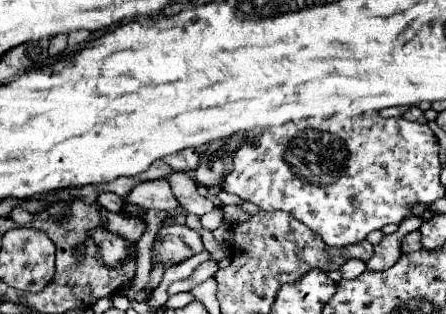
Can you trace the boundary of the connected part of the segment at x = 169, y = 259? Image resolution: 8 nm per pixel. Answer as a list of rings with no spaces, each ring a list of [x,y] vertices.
[[[169,225],[161,227],[157,233],[157,243],[155,243],[155,253],[157,253],[157,263],[163,261],[167,265],[179,263],[195,253],[203,251],[201,235],[187,227],[187,225]]]

